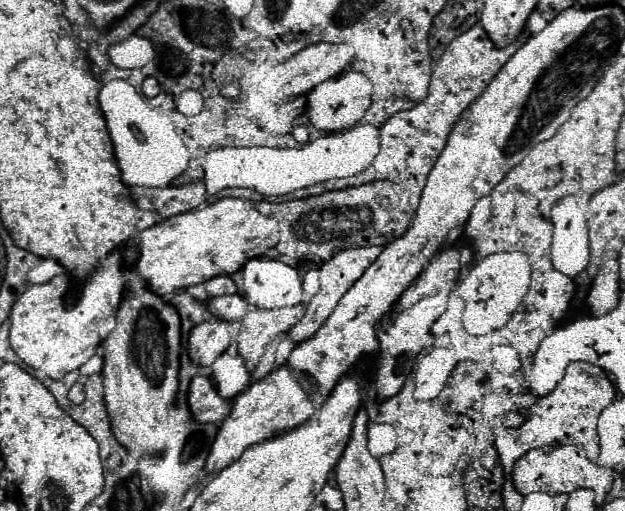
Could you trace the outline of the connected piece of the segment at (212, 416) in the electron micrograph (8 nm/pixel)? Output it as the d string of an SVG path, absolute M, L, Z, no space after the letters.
M195 376L189 390L189 406L199 422L223 422L227 412L231 412L233 400L219 396L211 378Z

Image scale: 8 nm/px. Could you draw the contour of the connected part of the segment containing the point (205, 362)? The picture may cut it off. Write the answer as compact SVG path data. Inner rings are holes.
M211 318L191 330L191 358L199 366L211 366L231 344L229 324L223 318Z

